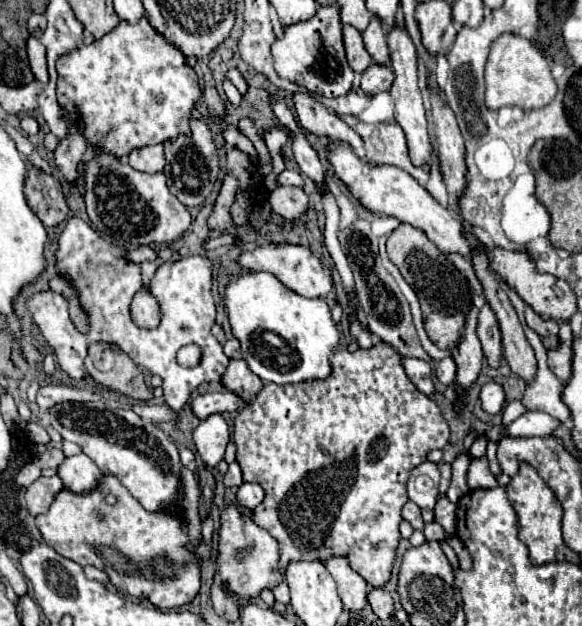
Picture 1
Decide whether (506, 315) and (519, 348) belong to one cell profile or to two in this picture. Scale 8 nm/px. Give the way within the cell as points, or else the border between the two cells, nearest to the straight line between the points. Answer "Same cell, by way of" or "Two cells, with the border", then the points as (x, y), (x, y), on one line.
Same cell, by way of (513, 332)

